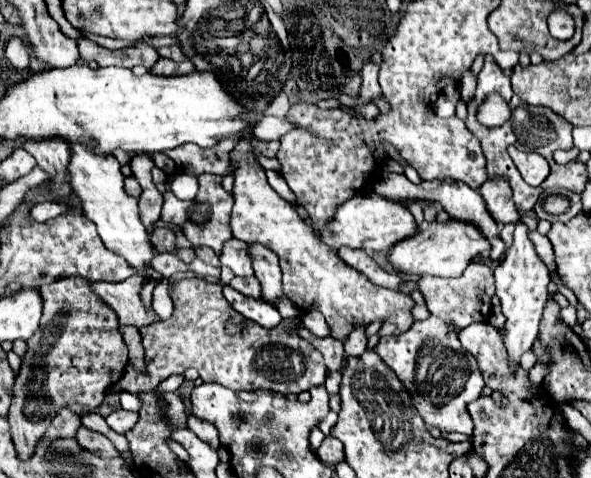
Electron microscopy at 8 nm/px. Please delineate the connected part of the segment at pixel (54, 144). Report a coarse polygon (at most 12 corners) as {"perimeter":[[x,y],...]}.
{"perimeter":[[62,139],[22,145],[50,173],[54,199],[74,193],[66,183],[70,147]]}

